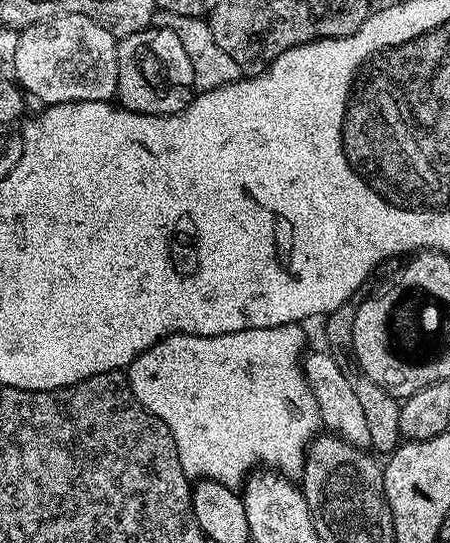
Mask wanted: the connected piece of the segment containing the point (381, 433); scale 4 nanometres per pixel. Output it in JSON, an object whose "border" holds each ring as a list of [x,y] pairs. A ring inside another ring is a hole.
{"border":[[[348,300],[340,307],[336,307],[336,311],[328,314],[324,321],[324,324],[326,324],[327,345],[325,345],[325,348],[333,357],[334,362],[340,367],[340,371],[352,383],[352,391],[356,394],[356,400],[360,402],[360,408],[363,409],[365,419],[368,422],[370,449],[375,454],[389,455],[398,448],[403,440],[400,431],[400,411],[402,406],[399,398],[393,397],[388,391],[384,391],[384,387],[372,383],[372,379],[368,379],[368,375],[363,373],[361,367],[358,366],[358,360],[354,357],[354,344],[352,343],[352,323],[356,319],[357,310],[358,305],[353,300]]]}

